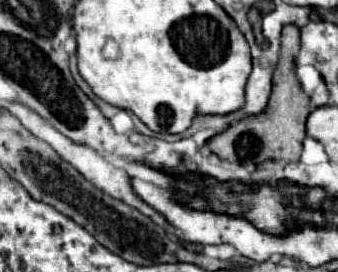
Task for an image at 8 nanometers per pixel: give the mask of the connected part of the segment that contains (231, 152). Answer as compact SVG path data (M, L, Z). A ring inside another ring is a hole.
M286 25L282 29L282 49L280 61L274 71L272 97L266 107L266 119L270 121L238 121L226 131L214 135L208 147L214 155L232 163L262 163L262 161L284 161L292 163L300 159L302 141L306 137L306 117L310 113L310 97L302 91L296 77L296 55L300 51L300 31L296 25Z

